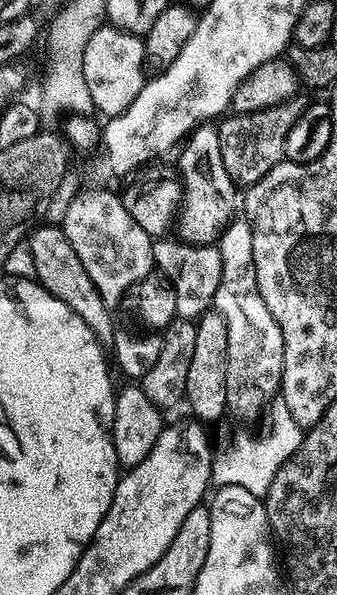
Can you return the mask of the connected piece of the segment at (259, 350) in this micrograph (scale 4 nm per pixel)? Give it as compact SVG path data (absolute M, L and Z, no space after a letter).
M236 217L221 232L218 246L222 257L222 281L218 281L218 293L214 300L215 310L219 311L226 321L227 350L226 353L226 401L227 410L240 418L254 419L265 412L266 406L273 400L280 387L280 378L284 372L284 342L282 329L274 321L270 309L266 309L266 301L262 301L262 293L258 289L258 277L254 265L254 241L252 225L247 218Z

